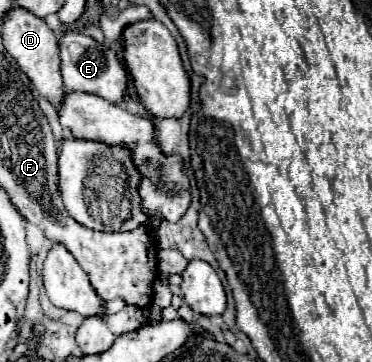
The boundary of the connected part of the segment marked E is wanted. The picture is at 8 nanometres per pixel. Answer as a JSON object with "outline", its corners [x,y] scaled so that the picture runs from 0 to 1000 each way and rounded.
{"outline":[[[175,88],[164,110],[164,204],[180,254],[255,260],[304,287],[325,287],[341,260],[341,199],[315,144],[212,88]]]}

